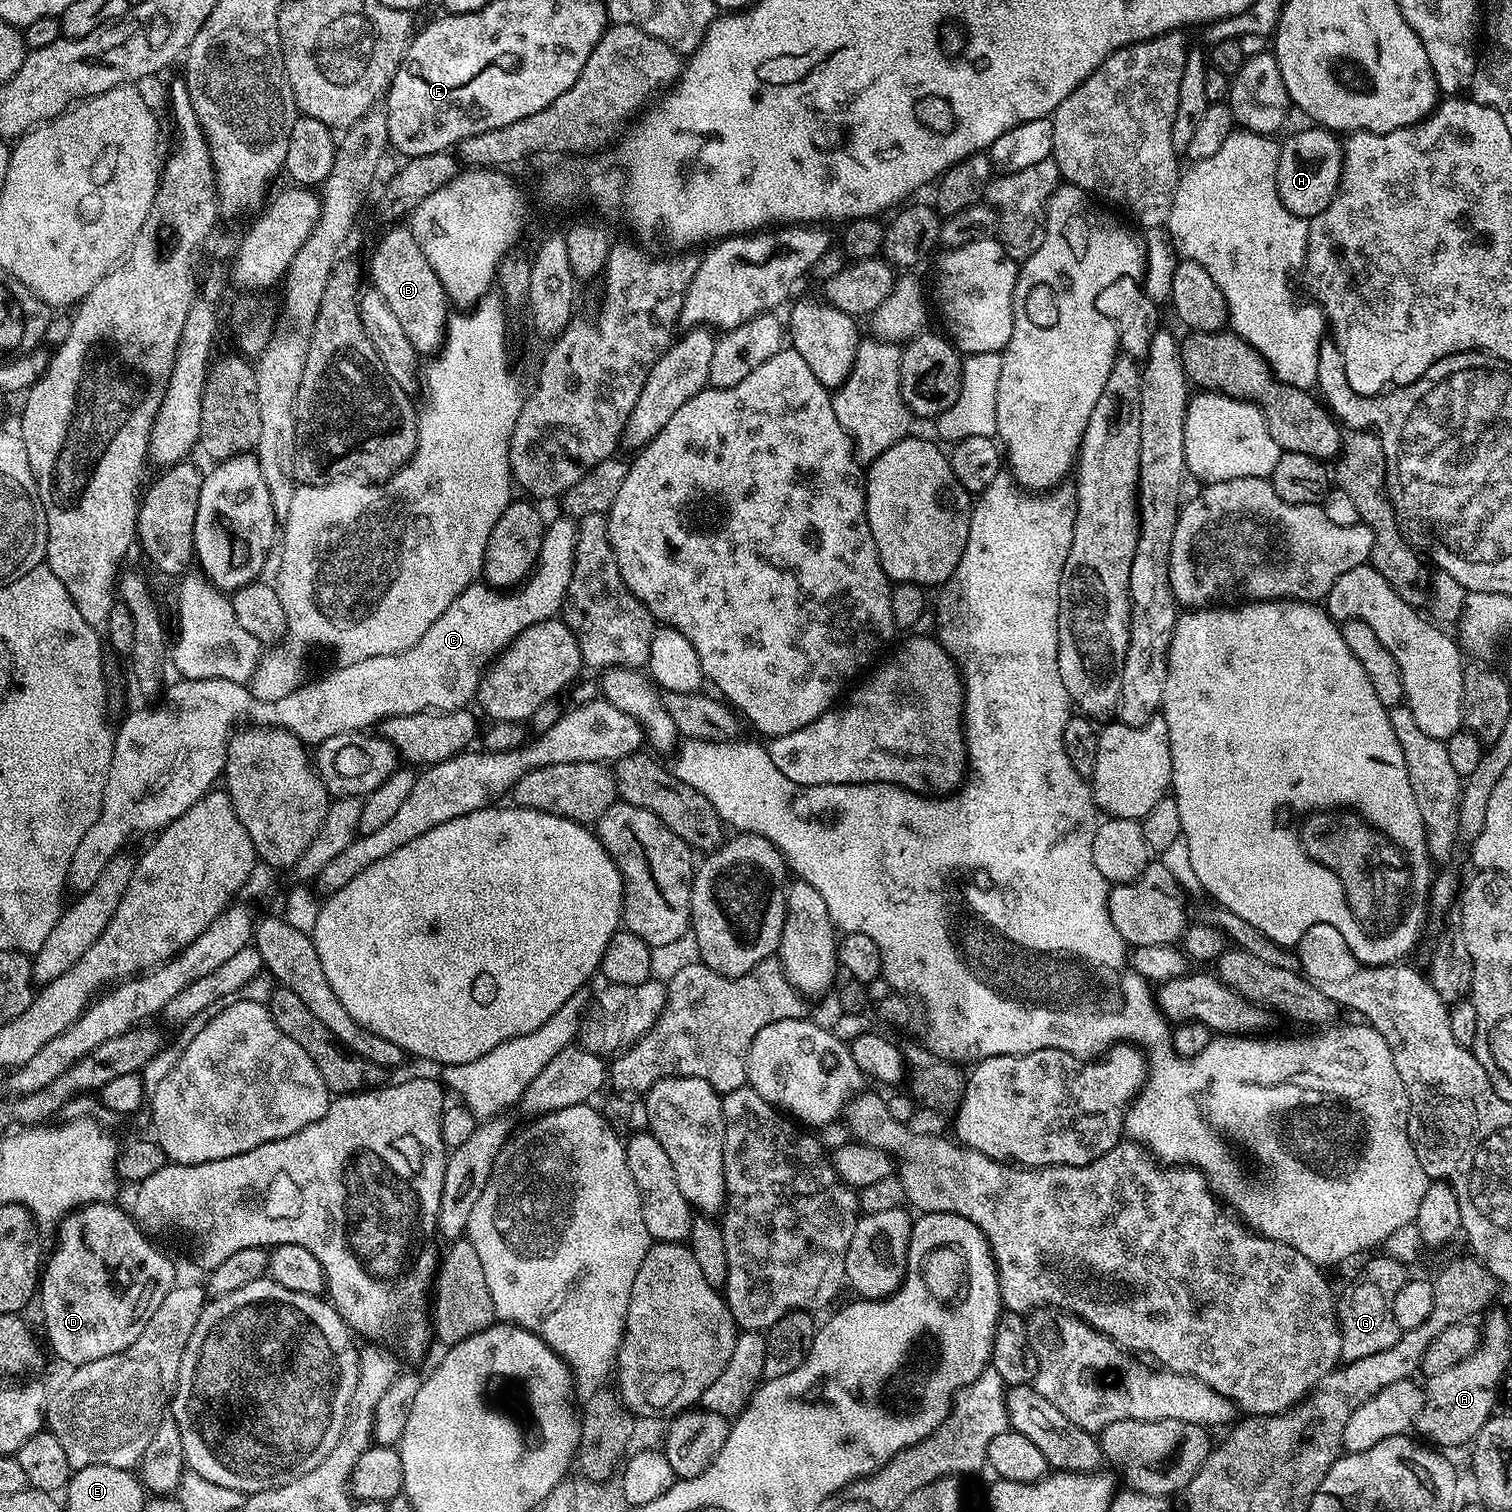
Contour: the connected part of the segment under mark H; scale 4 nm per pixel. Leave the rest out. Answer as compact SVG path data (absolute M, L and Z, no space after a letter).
M1307 126L1301 132L1279 141L1276 185L1278 198L1290 214L1311 218L1322 214L1340 189L1340 175L1344 165L1344 146L1341 137L1327 128Z

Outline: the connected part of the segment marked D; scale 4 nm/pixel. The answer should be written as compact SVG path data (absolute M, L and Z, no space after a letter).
M116 1202L82 1204L60 1221L55 1232L56 1245L49 1256L47 1253L38 1281L40 1316L44 1319L44 1332L53 1354L67 1366L79 1366L126 1350L126 1346L146 1330L146 1322L150 1322L154 1310L162 1306L162 1298L166 1298L172 1285L177 1283L175 1266L151 1244L153 1241Z

